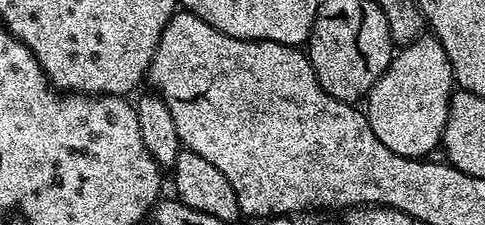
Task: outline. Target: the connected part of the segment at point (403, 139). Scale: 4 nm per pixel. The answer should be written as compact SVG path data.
M434 34L419 36L392 55L391 64L365 97L365 115L373 134L381 138L381 143L389 146L393 154L430 157L443 139L455 87L455 75L441 42Z

